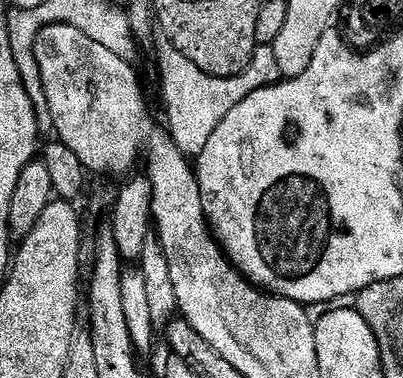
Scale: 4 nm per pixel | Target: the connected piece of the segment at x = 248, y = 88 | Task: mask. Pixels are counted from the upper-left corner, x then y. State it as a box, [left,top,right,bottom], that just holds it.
[153,35,281,158]

